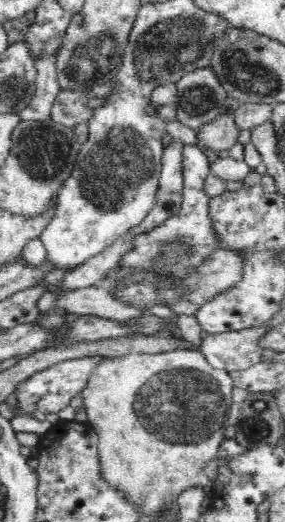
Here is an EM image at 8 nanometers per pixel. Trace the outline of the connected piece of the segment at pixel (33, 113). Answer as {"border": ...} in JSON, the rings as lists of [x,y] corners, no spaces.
{"border":[[[42,55],[35,61],[37,69],[36,92],[30,105],[20,111],[21,121],[46,121],[51,117],[51,109],[61,91],[56,67],[56,55]]]}

